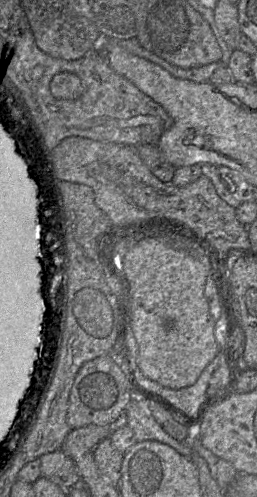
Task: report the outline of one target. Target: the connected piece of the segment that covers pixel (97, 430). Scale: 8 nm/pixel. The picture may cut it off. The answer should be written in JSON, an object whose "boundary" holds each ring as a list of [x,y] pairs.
{"boundary":[[[87,425],[72,429],[68,433],[61,450],[72,460],[79,460],[87,452],[93,452],[97,444],[105,438],[110,438],[110,427]]]}

